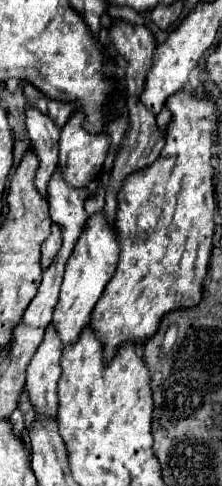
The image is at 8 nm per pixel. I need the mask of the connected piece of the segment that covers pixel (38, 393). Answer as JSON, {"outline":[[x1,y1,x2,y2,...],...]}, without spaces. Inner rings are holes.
{"outline":[[49,326,41,346,27,366,25,392,35,408,37,418,55,418,57,416,57,380,61,376,61,358,63,346,57,332]]}

